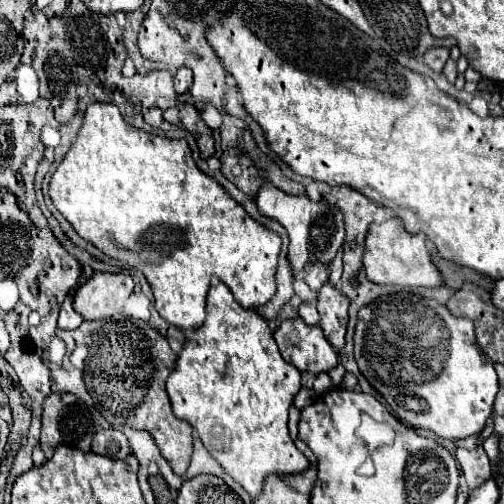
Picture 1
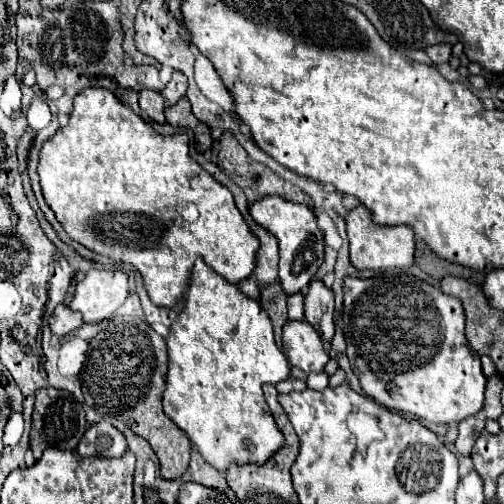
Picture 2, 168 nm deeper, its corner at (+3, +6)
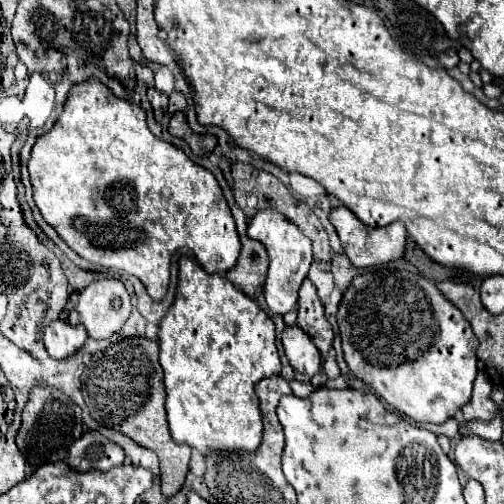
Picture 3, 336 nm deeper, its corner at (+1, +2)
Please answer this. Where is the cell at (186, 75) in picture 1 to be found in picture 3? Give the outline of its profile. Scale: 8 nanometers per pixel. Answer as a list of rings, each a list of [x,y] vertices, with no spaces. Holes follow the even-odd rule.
[[[180,92],[170,94],[170,104],[168,104],[168,114],[172,116],[174,112],[184,112],[186,110],[186,98]]]

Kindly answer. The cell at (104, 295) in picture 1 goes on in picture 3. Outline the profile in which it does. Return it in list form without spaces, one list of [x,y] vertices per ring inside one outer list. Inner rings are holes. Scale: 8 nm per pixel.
[[[96,280],[90,286],[86,286],[80,292],[78,304],[74,312],[78,314],[78,322],[88,330],[88,336],[94,340],[106,340],[112,334],[116,334],[128,320],[132,310],[130,294],[126,292],[124,284],[120,280]]]

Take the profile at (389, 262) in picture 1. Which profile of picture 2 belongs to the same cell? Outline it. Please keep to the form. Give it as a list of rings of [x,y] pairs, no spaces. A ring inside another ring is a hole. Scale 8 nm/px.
[[[364,206],[350,210],[348,214],[348,240],[350,260],[358,270],[386,270],[408,268],[414,264],[414,230],[410,226],[380,226],[372,220],[372,212]]]

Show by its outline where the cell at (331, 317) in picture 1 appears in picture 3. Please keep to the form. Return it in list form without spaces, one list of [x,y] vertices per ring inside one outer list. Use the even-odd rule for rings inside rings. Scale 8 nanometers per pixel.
[[[306,278],[298,290],[298,326],[310,336],[322,356],[332,348],[332,326],[324,316],[324,306],[318,300],[316,286]]]

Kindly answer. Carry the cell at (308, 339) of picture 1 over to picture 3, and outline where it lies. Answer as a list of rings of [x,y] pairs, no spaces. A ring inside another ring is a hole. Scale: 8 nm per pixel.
[[[298,326],[286,328],[282,334],[282,346],[284,346],[290,366],[296,372],[302,372],[308,376],[314,376],[320,372],[320,364],[322,364],[320,352],[312,344],[312,340],[304,334],[302,328]]]

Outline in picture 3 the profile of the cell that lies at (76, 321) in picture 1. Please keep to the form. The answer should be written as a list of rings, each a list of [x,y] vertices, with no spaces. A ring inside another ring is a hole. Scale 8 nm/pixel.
[[[54,320],[44,330],[46,350],[56,360],[64,360],[64,358],[76,354],[84,346],[86,338],[88,338],[88,334],[82,324],[70,326],[68,322],[62,322],[62,320]]]

